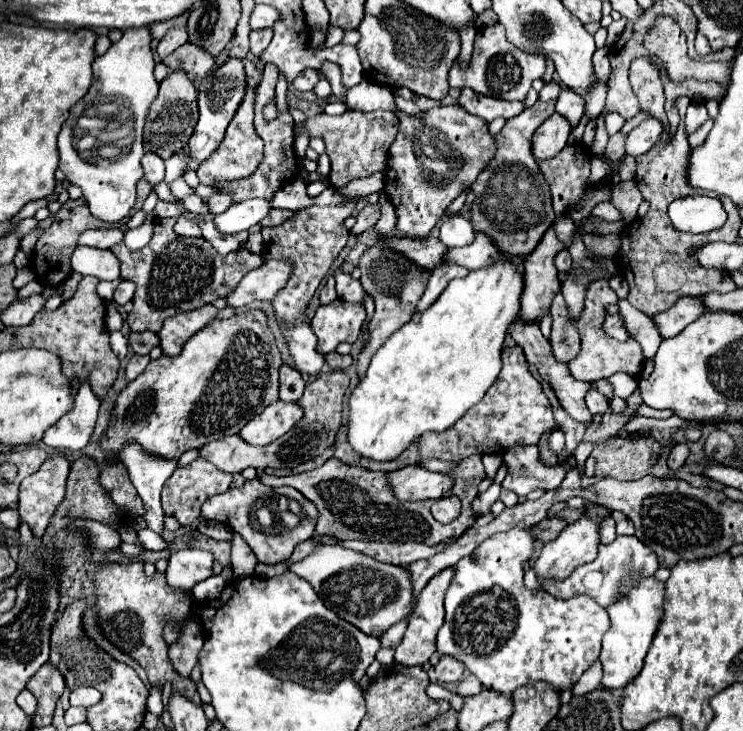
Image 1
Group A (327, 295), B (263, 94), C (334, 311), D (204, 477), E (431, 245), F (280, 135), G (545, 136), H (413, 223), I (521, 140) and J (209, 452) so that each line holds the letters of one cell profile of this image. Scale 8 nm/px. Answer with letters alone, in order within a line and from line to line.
A
B F
C
D
E
G
H
I
J

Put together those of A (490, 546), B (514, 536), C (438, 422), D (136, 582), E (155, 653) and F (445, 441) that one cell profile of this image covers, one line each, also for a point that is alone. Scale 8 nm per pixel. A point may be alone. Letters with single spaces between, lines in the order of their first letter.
A B
C
D E
F

